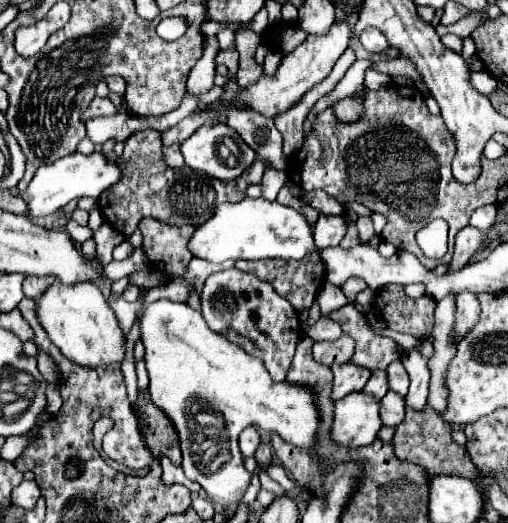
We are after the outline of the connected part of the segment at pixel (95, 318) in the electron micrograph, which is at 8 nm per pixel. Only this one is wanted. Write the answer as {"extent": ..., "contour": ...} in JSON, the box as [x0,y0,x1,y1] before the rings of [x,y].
{"extent":[36,283,126,367],"contour":[[[52,283],[50,289],[36,299],[36,317],[44,331],[48,333],[50,341],[66,355],[70,361],[82,367],[98,367],[98,365],[118,365],[124,359],[126,341],[124,333],[118,327],[116,315],[106,303],[102,291],[90,283],[76,283],[76,285],[62,285]]]}

